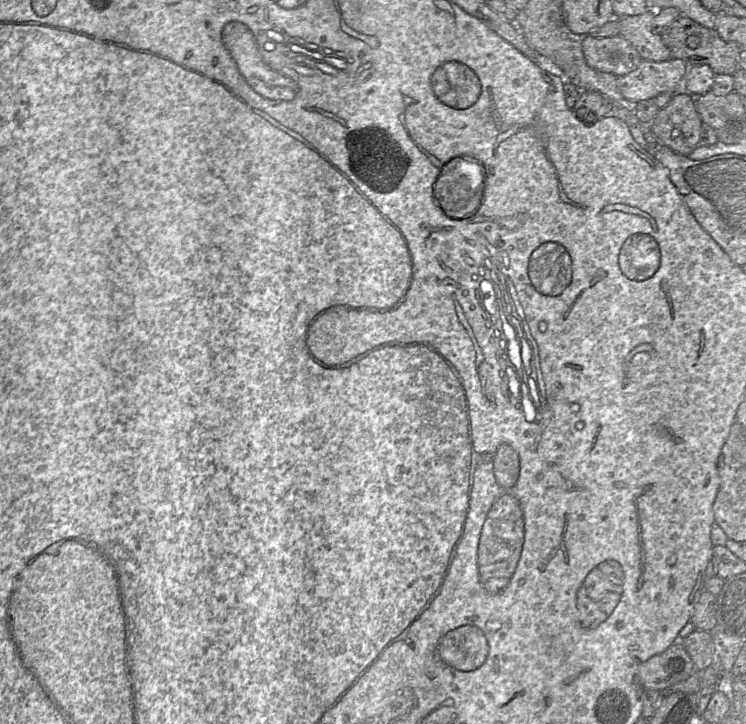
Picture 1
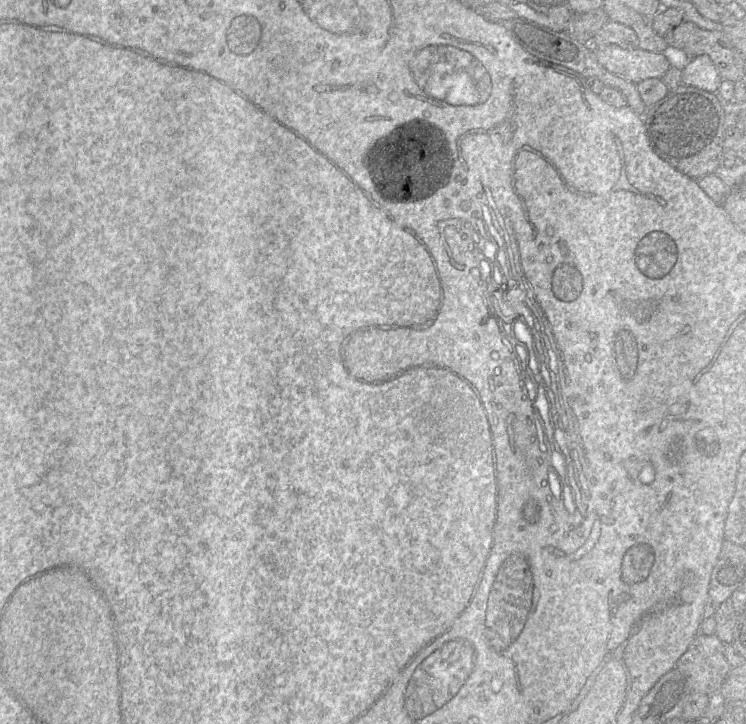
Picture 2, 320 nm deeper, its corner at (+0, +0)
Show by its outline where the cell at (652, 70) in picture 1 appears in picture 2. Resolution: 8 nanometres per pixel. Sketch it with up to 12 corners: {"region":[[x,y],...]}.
{"region":[[616,45],[592,47],[604,69],[635,85],[661,79],[663,53]]}

